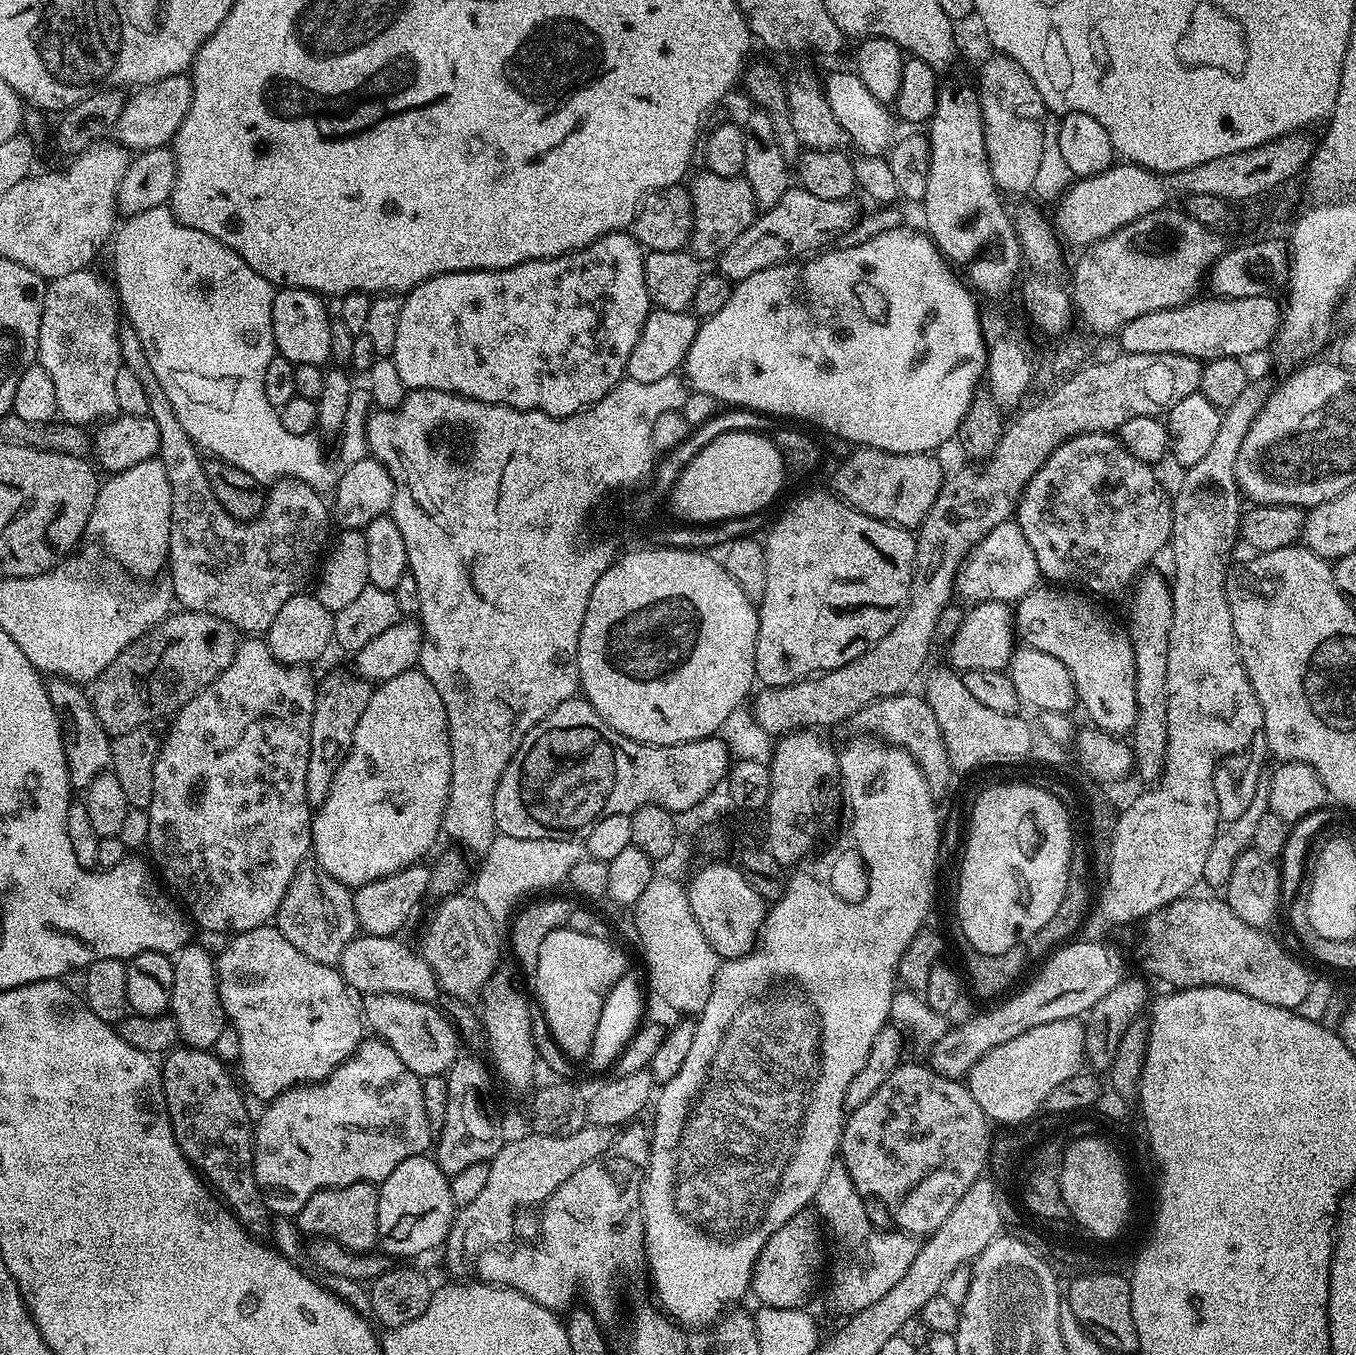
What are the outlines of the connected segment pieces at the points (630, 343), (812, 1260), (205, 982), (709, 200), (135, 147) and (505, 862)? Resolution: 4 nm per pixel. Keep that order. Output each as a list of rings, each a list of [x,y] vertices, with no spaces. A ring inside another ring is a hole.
[[[621,230],[608,232],[593,244],[567,252],[564,256],[556,256],[553,260],[531,260],[497,272],[447,272],[422,282],[403,297],[398,318],[398,338],[394,338],[394,350],[390,357],[397,367],[403,387],[408,390],[425,388],[456,392],[459,396],[469,396],[478,402],[505,404],[518,410],[534,410],[551,416],[572,416],[597,404],[615,384],[625,379],[630,350],[634,350],[634,342],[638,342],[638,334],[642,334],[642,326],[654,307],[646,290],[645,255],[645,249],[641,248],[631,231]]]
[[[805,1210],[794,1214],[786,1226],[782,1226],[772,1235],[770,1242],[762,1250],[762,1254],[756,1260],[756,1265],[752,1271],[751,1295],[760,1299],[759,1303],[765,1308],[804,1308],[807,1300],[811,1298],[812,1291],[816,1288],[816,1275],[820,1272],[820,1267],[825,1267],[824,1244],[820,1241],[819,1232],[822,1232],[822,1221],[815,1211]]]
[[[189,942],[175,953],[174,982],[172,983],[172,1006],[170,1015],[176,1023],[179,1039],[190,1048],[211,1050],[218,1034],[226,1026],[226,1017],[220,1008],[220,995],[216,981],[216,961],[199,942]]]
[[[707,170],[701,172],[701,176],[690,184],[694,210],[690,248],[701,261],[707,262],[719,258],[722,250],[726,250],[726,246],[746,230],[746,226],[756,221],[758,205],[750,182],[743,175],[722,178]]]
[[[188,74],[162,78],[153,84],[137,87],[133,96],[124,101],[124,109],[114,129],[114,140],[133,153],[147,148],[163,148],[171,145],[176,131],[182,126],[192,101],[192,77]]]
[[[497,835],[492,841],[488,851],[483,855],[480,869],[475,869],[474,880],[476,876],[476,888],[474,895],[478,898],[478,902],[482,902],[482,906],[486,906],[486,914],[490,914],[490,918],[497,922],[511,921],[514,913],[521,907],[523,898],[527,892],[536,892],[532,894],[540,894],[543,888],[552,888],[555,884],[564,884],[568,879],[570,870],[574,866],[574,862],[578,862],[582,858],[582,848],[576,840],[551,840],[550,838],[510,838],[509,836]]]

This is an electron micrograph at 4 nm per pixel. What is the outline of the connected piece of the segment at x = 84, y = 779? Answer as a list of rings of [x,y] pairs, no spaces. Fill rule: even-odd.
[[[54,676],[47,681],[50,702],[60,715],[60,729],[64,735],[64,753],[68,777],[73,789],[86,790],[103,772],[109,771],[112,762],[112,740],[95,716],[89,693],[75,680]]]

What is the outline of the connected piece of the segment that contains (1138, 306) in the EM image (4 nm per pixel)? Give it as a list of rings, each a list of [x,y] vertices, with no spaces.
[[[1176,206],[1160,208],[1156,212],[1146,214],[1126,226],[1122,226],[1114,234],[1110,234],[1096,244],[1087,245],[1072,272],[1070,295],[1072,306],[1077,317],[1088,323],[1088,328],[1098,335],[1107,332],[1115,333],[1126,322],[1134,318],[1142,318],[1142,314],[1150,314],[1154,310],[1179,308],[1187,304],[1202,288],[1202,281],[1211,269],[1212,263],[1223,256],[1226,243],[1219,231],[1208,228],[1195,217],[1188,215]]]

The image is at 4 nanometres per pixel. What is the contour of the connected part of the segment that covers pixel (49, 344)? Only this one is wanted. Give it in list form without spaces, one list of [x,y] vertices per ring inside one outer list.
[[[92,270],[66,274],[47,285],[36,354],[39,367],[44,368],[46,374],[50,374],[50,382],[54,382],[56,411],[61,421],[89,426],[117,415],[114,377],[122,361],[118,342],[121,325],[116,324],[116,312],[118,316],[109,281],[107,284]]]

